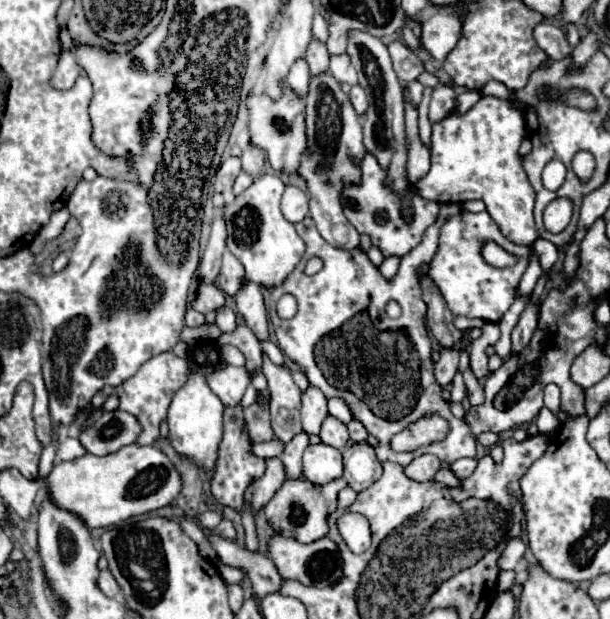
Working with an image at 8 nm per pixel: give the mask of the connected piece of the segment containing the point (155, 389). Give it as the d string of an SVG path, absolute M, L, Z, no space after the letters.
M163 352L153 356L151 360L147 360L137 374L133 374L129 380L125 380L123 384L119 384L115 388L117 396L119 396L119 408L133 414L137 418L137 422L141 424L143 432L139 434L139 438L135 440L135 444L139 446L153 446L159 440L159 424L165 420L167 416L167 408L171 404L173 394L187 382L191 370L189 370L189 360L179 358L175 352Z

